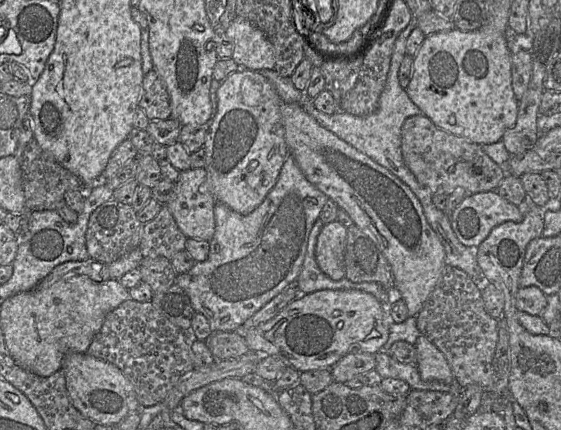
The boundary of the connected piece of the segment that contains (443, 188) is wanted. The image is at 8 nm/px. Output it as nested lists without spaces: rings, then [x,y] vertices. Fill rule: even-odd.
[[[424,114],[408,117],[401,129],[402,155],[405,164],[414,174],[417,181],[426,187],[432,194],[450,195],[456,188],[464,188],[469,194],[487,191],[496,191],[504,178],[506,167],[496,164],[481,148],[462,137],[455,136],[438,128]]]

